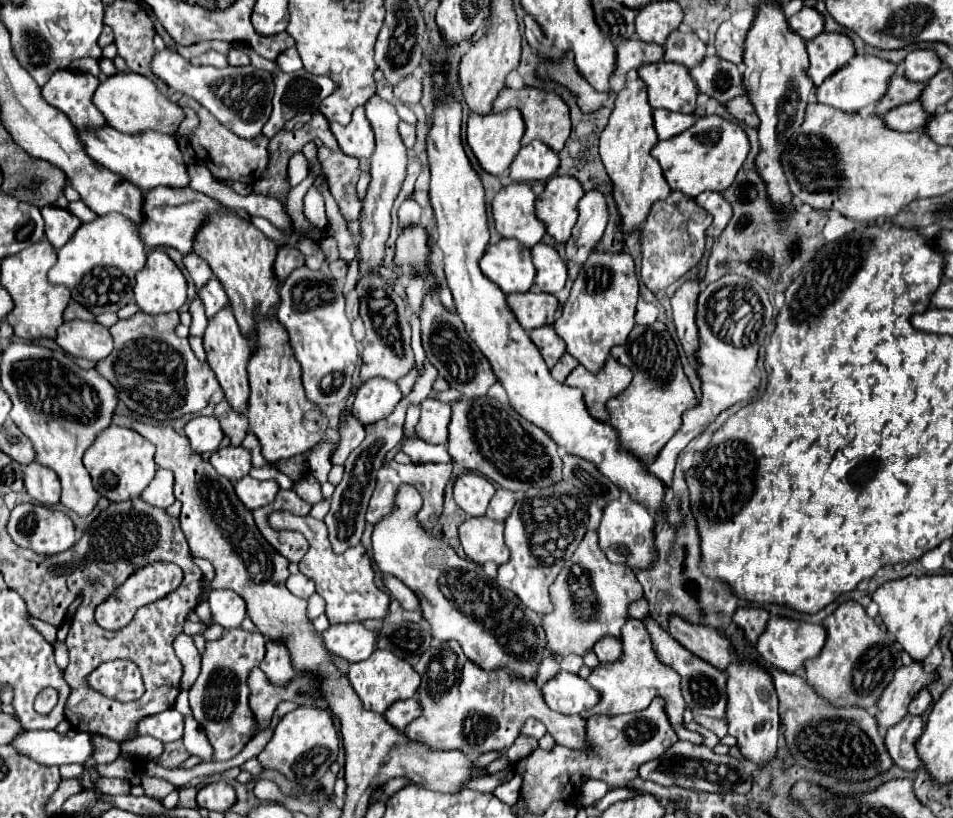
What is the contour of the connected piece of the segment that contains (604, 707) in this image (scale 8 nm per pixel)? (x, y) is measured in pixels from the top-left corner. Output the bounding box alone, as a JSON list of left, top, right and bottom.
[581,620,685,724]

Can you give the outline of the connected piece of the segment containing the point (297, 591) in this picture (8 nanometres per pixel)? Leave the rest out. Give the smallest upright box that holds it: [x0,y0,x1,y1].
[287,574,315,600]

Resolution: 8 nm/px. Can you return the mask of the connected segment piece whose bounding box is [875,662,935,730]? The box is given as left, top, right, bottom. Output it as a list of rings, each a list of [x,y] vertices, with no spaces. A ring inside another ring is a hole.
[[[911,662],[909,666],[901,666],[895,672],[893,682],[883,690],[877,702],[877,708],[879,708],[879,712],[875,714],[877,726],[887,730],[899,724],[899,720],[907,714],[907,706],[913,700],[913,696],[933,680],[935,680],[935,674],[925,672],[923,664]]]

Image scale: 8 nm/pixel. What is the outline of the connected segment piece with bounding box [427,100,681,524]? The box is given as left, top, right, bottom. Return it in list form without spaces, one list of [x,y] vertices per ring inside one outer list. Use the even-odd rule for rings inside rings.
[[[441,100],[433,126],[427,138],[429,166],[431,166],[431,188],[429,198],[437,220],[437,246],[445,256],[445,274],[447,286],[453,292],[453,300],[457,304],[457,314],[461,316],[469,336],[487,356],[493,366],[497,380],[503,384],[509,404],[529,422],[549,432],[549,436],[563,446],[567,452],[581,456],[601,470],[603,476],[613,480],[619,488],[623,488],[633,500],[645,502],[651,512],[663,508],[665,516],[677,524],[681,514],[677,512],[677,498],[665,504],[665,488],[661,480],[651,476],[645,466],[631,456],[629,452],[619,450],[617,432],[599,420],[593,420],[583,404],[583,396],[579,388],[569,388],[553,380],[545,360],[541,358],[537,346],[529,340],[529,334],[515,320],[513,312],[505,302],[505,294],[497,288],[497,284],[489,284],[481,270],[477,268],[477,260],[481,252],[485,252],[489,244],[487,230],[487,212],[485,212],[485,192],[477,172],[471,168],[469,158],[461,144],[461,104],[455,100]]]

